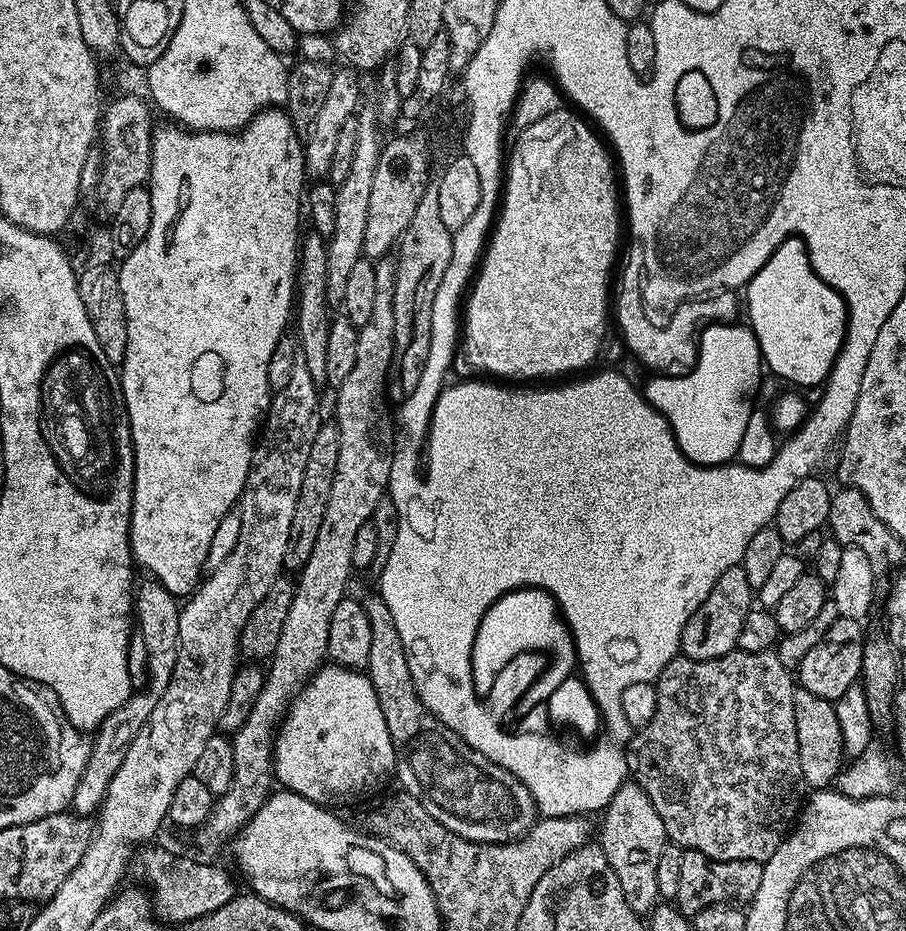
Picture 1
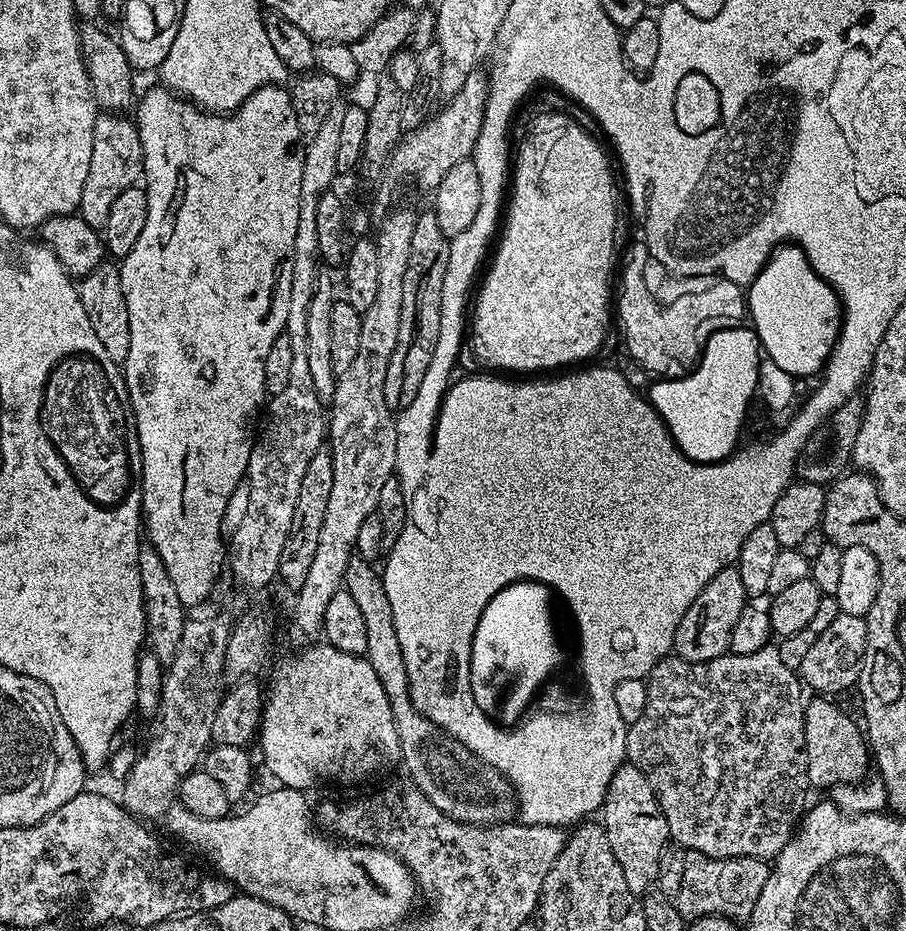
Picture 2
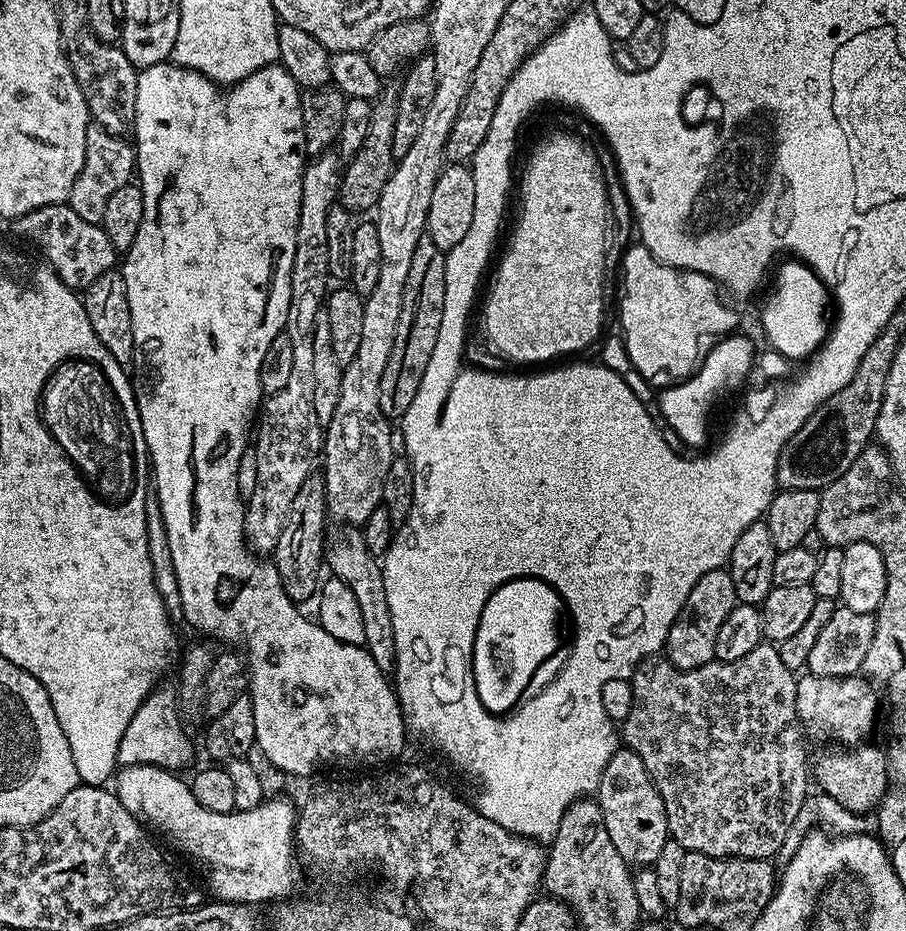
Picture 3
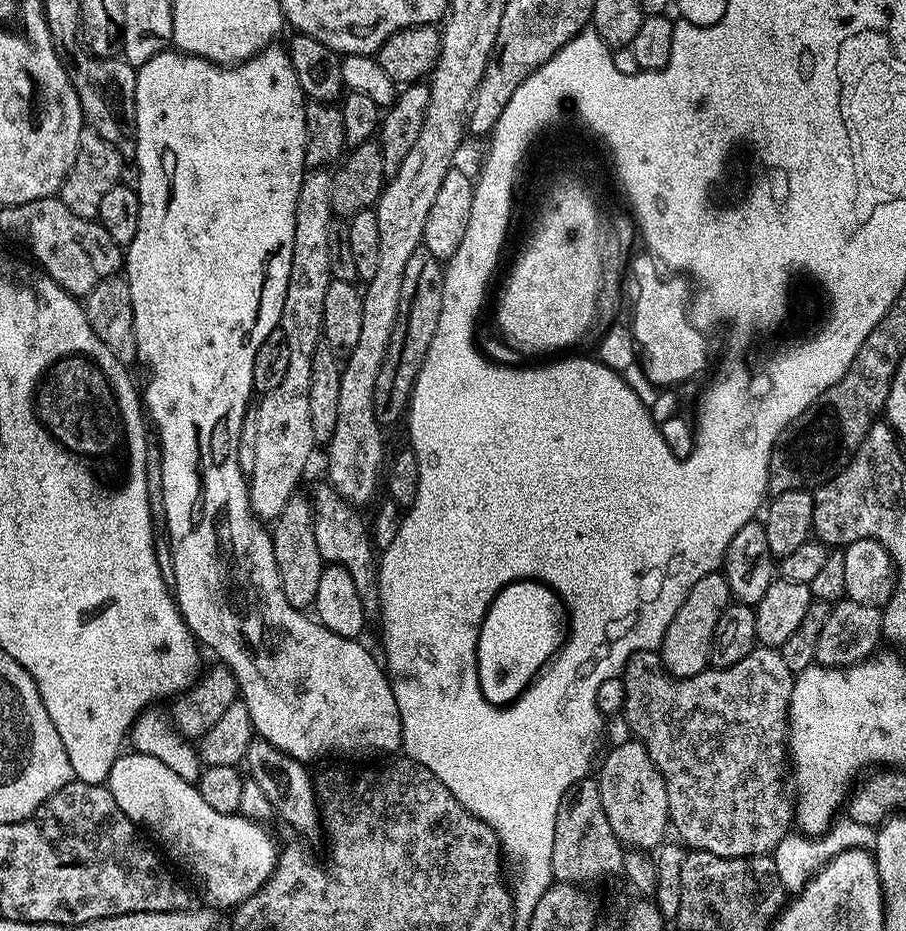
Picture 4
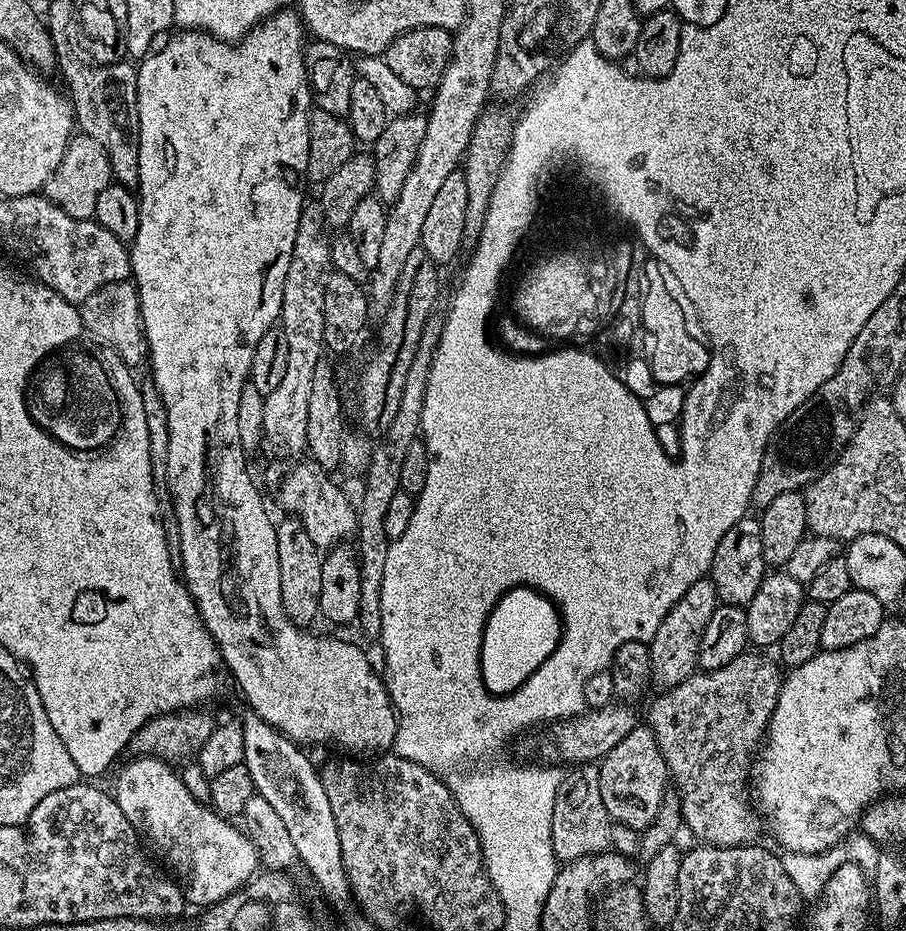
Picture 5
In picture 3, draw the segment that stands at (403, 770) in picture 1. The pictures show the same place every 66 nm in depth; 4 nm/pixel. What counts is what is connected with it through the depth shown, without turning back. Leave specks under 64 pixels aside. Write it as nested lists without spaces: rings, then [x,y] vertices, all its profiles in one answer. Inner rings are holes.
[[[348,526],[336,536],[336,541],[331,541],[330,547],[326,552],[326,568],[328,568],[333,577],[342,582],[346,582],[346,586],[350,586],[351,592],[354,593],[354,599],[358,601],[358,610],[362,610],[362,630],[366,634],[363,647],[370,654],[370,658],[374,658],[374,662],[378,662],[378,666],[385,674],[391,673],[396,667],[396,651],[394,650],[394,621],[390,619],[390,605],[386,599],[386,582],[384,581],[384,570],[381,561],[377,557],[370,554],[370,550],[366,550],[366,542],[364,541],[363,531],[356,526]]]

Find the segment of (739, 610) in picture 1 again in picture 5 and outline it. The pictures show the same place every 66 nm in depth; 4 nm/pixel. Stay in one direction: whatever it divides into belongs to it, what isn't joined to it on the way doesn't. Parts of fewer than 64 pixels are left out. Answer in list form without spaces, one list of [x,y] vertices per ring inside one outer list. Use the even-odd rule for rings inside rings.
[[[705,578],[694,582],[694,586],[686,590],[686,594],[673,606],[670,614],[662,618],[662,626],[658,626],[658,634],[654,634],[654,638],[647,641],[648,653],[652,659],[650,680],[653,685],[661,684],[659,687],[667,690],[696,675],[700,663],[698,650],[702,642],[702,634],[706,626],[710,626],[710,618],[717,607],[716,584],[712,579]]]

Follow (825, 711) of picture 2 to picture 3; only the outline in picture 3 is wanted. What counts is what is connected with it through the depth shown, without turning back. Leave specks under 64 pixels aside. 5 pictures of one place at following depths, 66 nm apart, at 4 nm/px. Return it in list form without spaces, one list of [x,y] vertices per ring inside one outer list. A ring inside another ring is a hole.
[[[861,742],[855,746],[836,746],[832,751],[824,750],[813,759],[811,765],[813,781],[825,794],[842,804],[846,810],[871,813],[880,807],[888,789],[888,758],[883,747],[875,748],[872,742]]]

